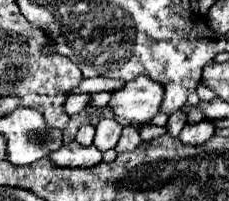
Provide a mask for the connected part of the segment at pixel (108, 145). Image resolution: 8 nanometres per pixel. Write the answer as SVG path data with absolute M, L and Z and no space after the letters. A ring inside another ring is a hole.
M101 119L97 123L97 133L95 133L95 141L93 145L99 149L99 151L107 151L107 149L113 149L119 135L121 135L121 125L115 121L115 119Z

